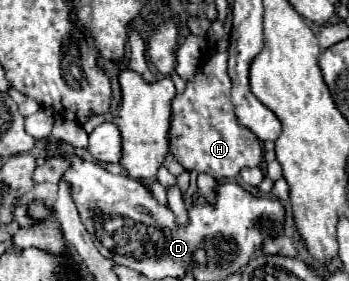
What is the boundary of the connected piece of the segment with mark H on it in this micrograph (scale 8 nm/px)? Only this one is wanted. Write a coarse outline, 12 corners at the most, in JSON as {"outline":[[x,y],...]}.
{"outline":[[228,42],[174,98],[170,152],[216,182],[260,166],[236,122]]}

